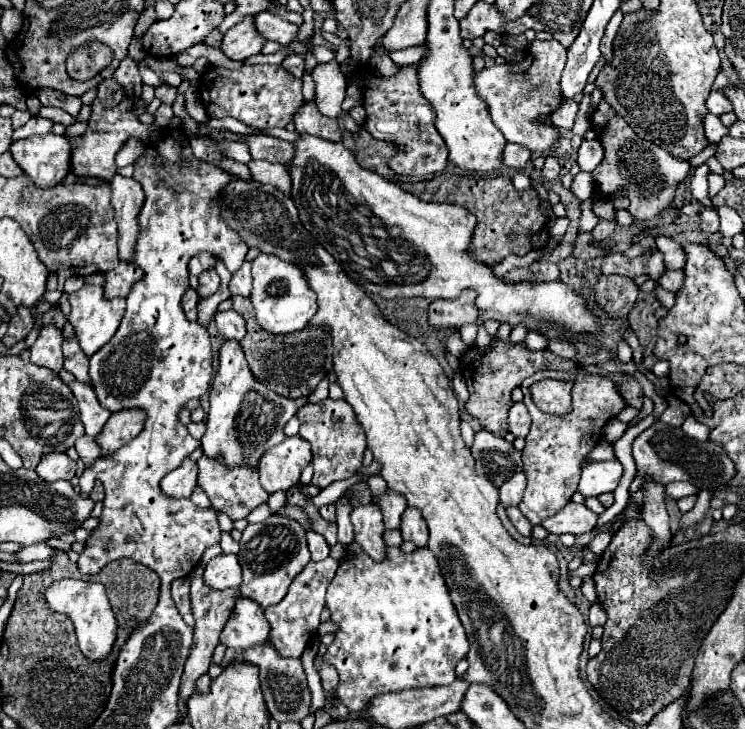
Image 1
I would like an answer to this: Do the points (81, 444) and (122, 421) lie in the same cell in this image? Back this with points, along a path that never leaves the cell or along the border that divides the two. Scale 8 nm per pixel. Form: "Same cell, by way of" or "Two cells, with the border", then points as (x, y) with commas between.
Two cells, with the border (94, 437), (95, 444), (97, 444), (97, 446), (99, 446), (100, 448), (101, 457)

